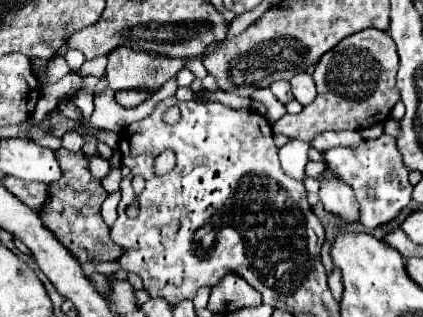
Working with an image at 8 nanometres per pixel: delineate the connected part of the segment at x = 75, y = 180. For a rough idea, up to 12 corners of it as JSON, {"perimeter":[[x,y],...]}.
{"perimeter":[[55,150],[43,224],[81,264],[121,252],[85,154]]}

